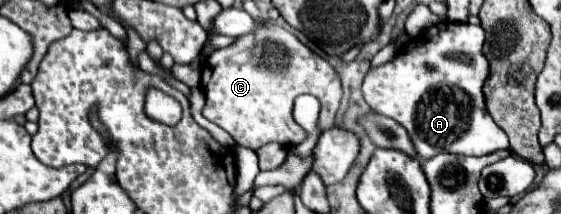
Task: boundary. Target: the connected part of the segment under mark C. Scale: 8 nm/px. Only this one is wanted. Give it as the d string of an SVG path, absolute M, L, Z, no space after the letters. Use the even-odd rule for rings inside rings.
M272 22L270 26L258 26L254 36L240 36L232 46L220 48L208 56L202 68L200 88L206 96L202 116L224 128L236 144L252 150L258 150L269 142L296 146L306 138L306 132L292 118L296 96L314 94L320 98L322 130L334 126L334 116L342 98L340 78L334 68L306 48L294 34ZM266 54L278 54L278 66L270 66L270 62L266 62Z

